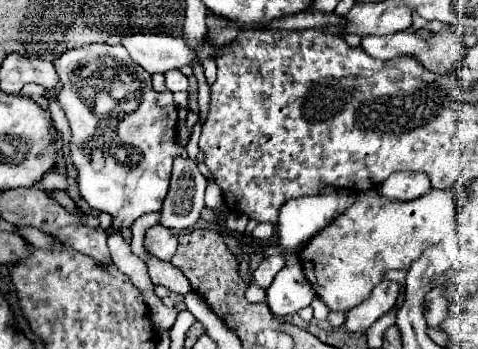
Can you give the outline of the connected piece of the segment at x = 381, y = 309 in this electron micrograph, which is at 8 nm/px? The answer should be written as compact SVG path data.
M384 280L374 290L372 296L360 304L360 308L352 308L352 312L346 314L344 328L348 332L366 332L380 316L384 316L388 310L394 308L396 298L400 292L400 284Z

